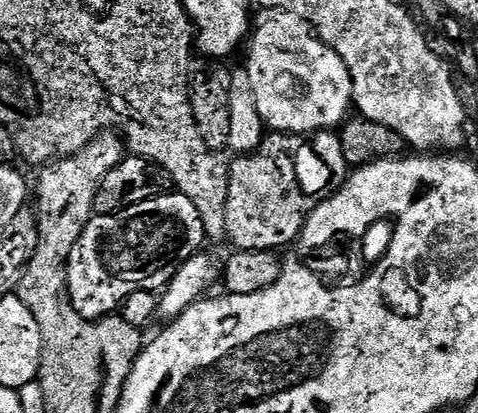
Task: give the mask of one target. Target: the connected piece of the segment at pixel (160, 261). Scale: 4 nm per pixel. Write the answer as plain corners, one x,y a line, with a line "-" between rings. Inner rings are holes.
167,192
117,213
91,218
66,259
66,287
70,289
70,299
78,315
91,320
113,315
132,292
153,287
153,282
160,281
161,270
169,268
170,261
181,252
182,246
192,245
194,237
199,237
200,223
194,215
197,215
197,208
188,196

